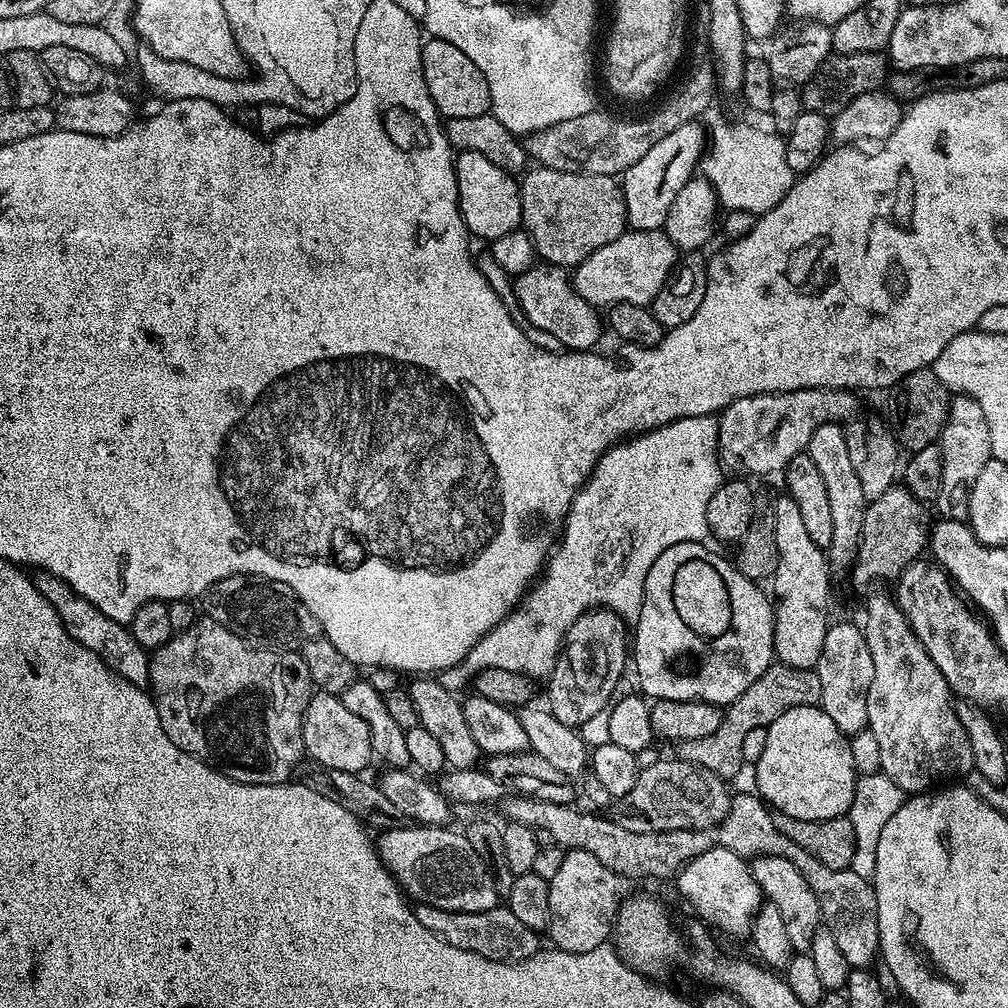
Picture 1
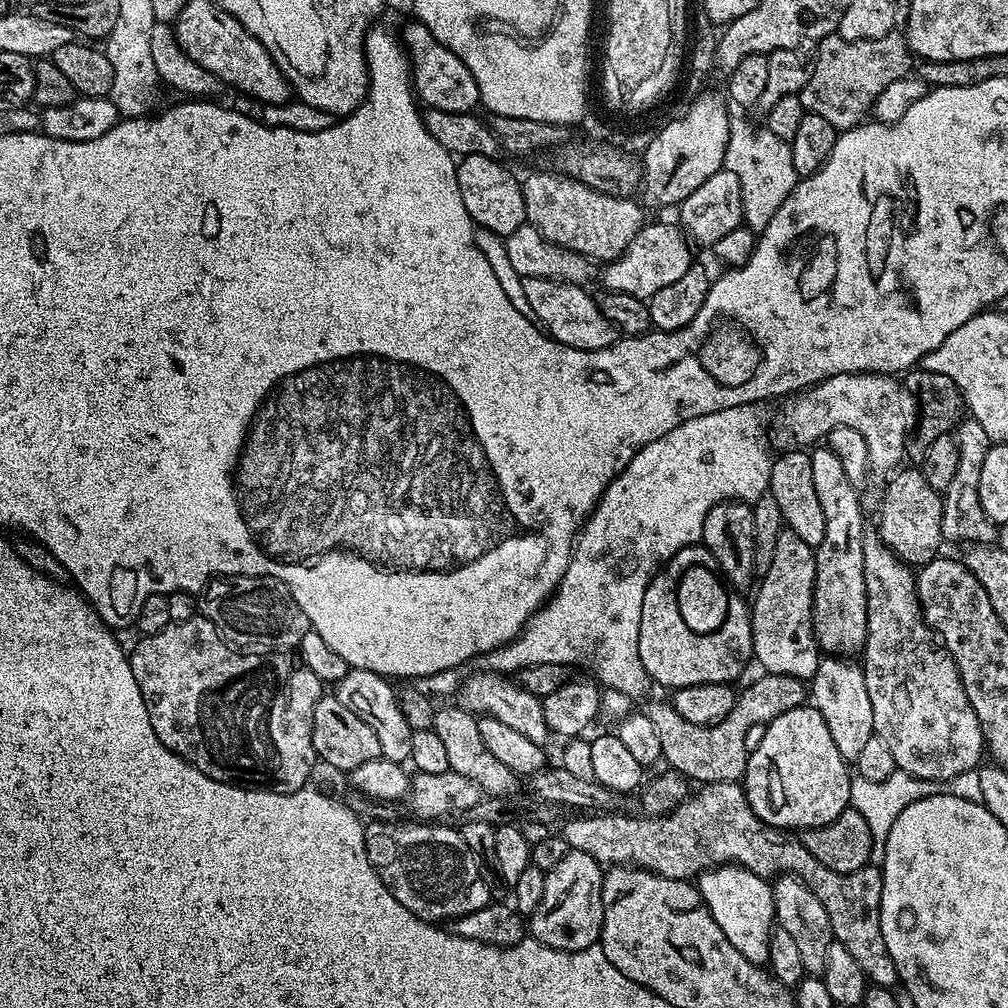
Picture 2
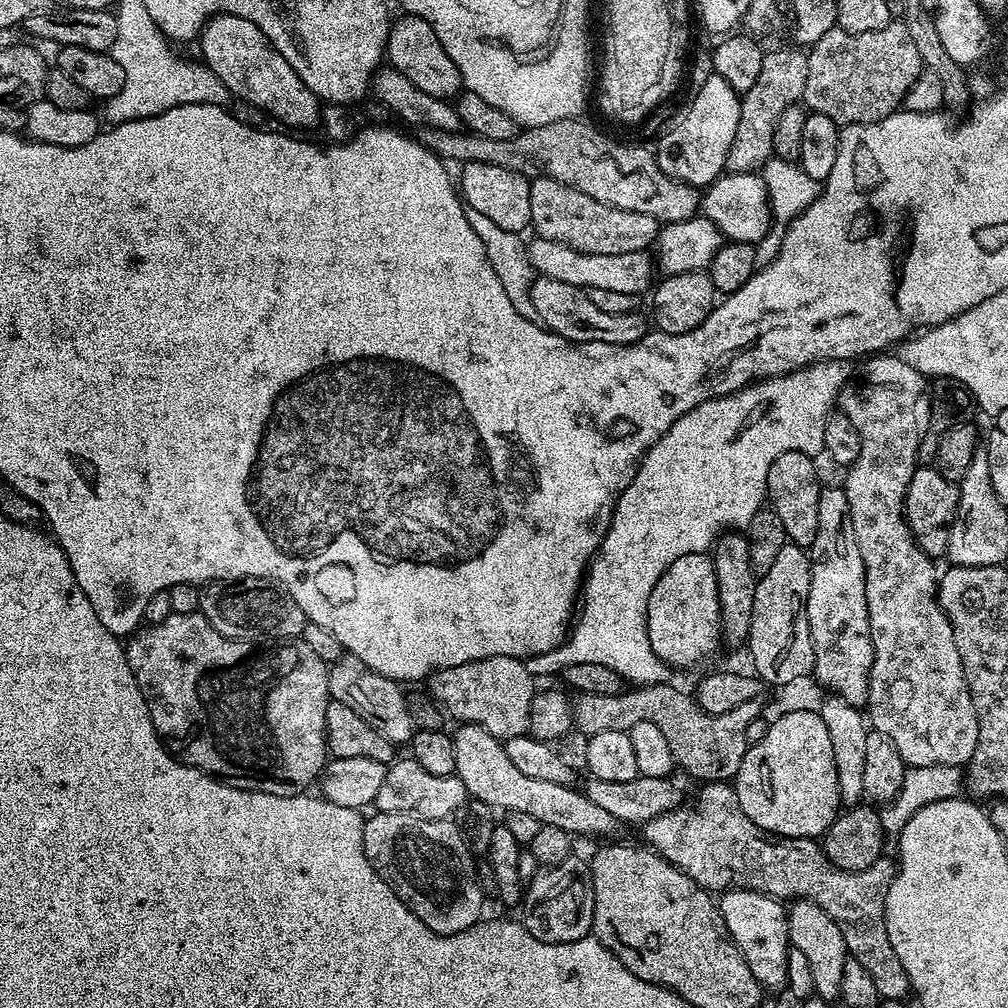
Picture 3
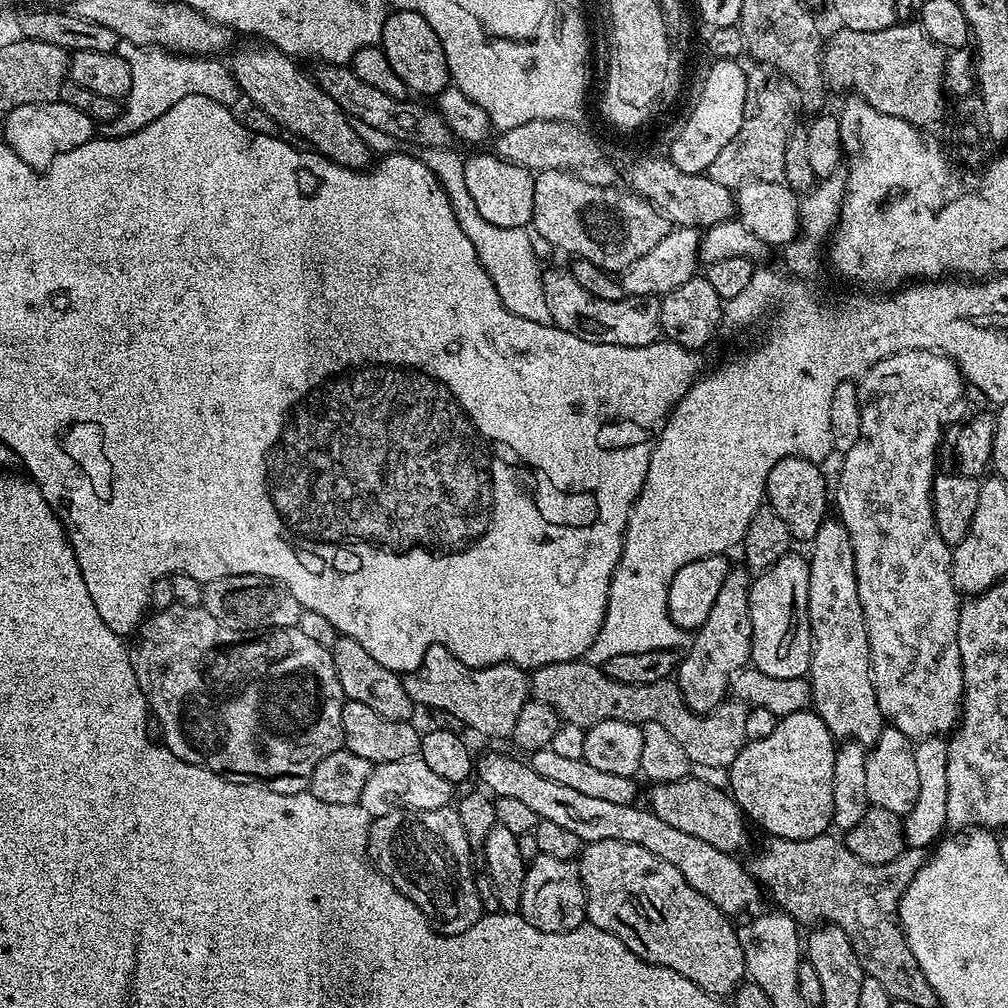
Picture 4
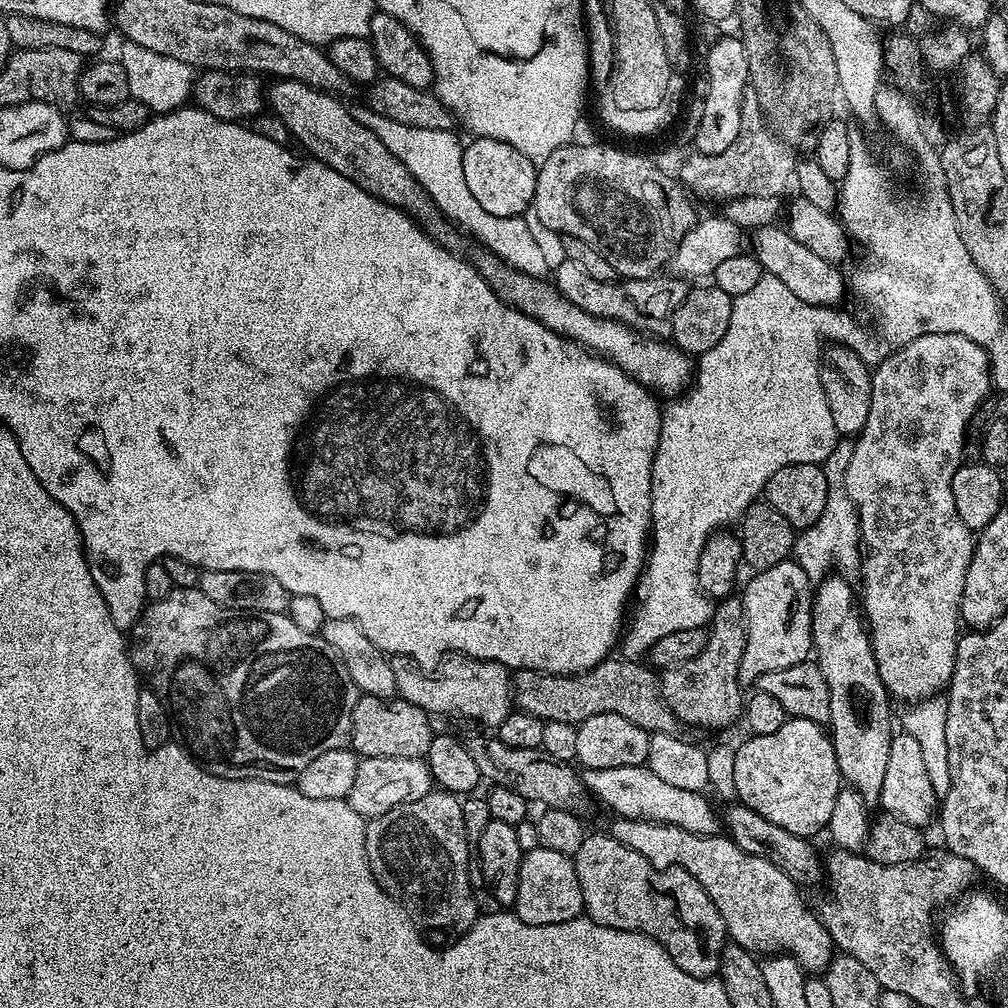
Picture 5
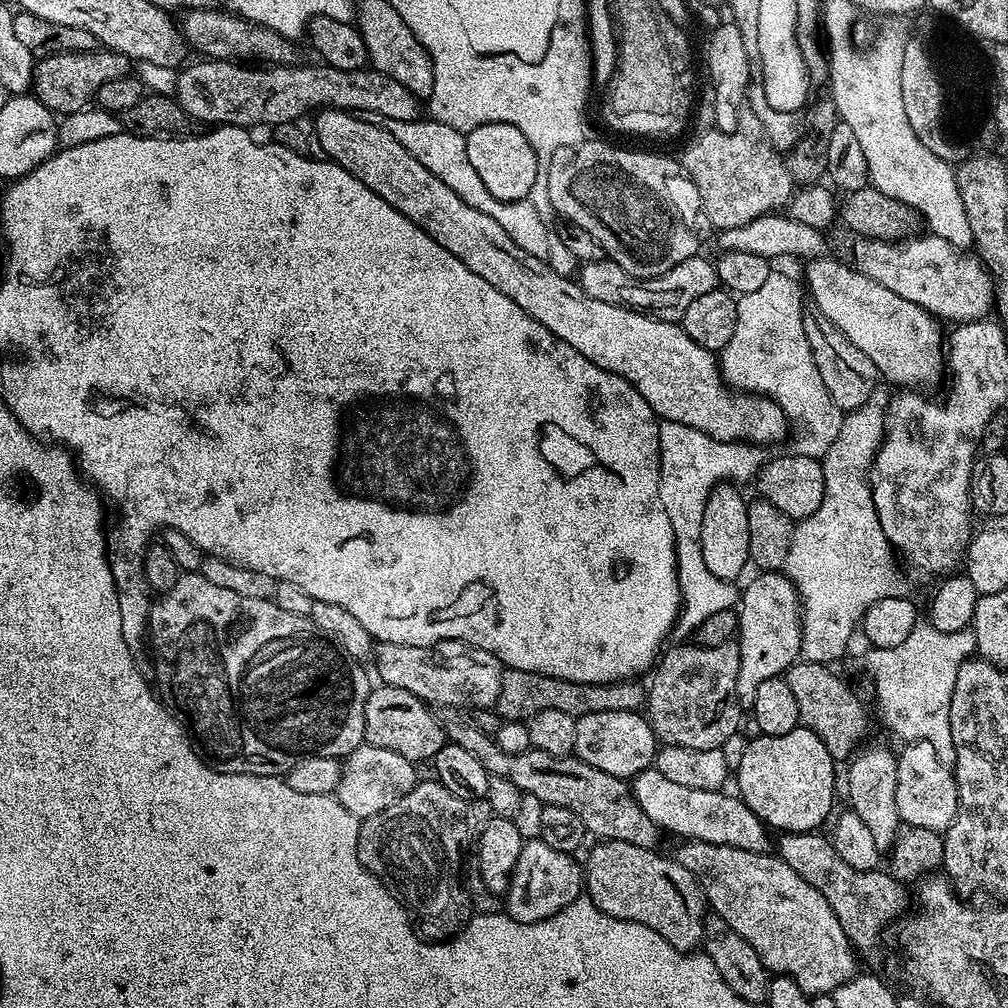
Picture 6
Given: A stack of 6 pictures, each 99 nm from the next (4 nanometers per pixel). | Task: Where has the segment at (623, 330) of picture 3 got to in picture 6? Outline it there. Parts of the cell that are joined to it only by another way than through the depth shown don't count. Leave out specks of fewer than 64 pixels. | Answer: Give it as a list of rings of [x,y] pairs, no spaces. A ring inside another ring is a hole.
[[[697,254],[686,258],[686,262],[678,262],[666,274],[654,276],[651,280],[641,280],[631,276],[622,266],[607,258],[595,260],[589,264],[581,263],[578,268],[578,283],[580,289],[590,298],[598,298],[598,302],[610,302],[610,306],[632,308],[635,312],[642,312],[652,316],[655,320],[683,321],[686,309],[702,294],[710,294],[710,290],[718,287],[716,266],[704,254]]]

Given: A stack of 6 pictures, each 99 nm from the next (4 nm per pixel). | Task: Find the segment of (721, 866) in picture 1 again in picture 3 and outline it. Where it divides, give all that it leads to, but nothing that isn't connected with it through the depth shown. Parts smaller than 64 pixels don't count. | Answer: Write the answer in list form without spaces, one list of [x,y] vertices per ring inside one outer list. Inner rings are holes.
[[[731,887],[721,896],[724,897],[719,897],[718,903],[722,922],[726,922],[726,930],[730,934],[730,938],[746,958],[746,966],[750,966],[750,974],[754,974],[760,987],[769,993],[783,993],[788,986],[786,962],[790,947],[788,913],[785,905],[772,896],[745,888]]]

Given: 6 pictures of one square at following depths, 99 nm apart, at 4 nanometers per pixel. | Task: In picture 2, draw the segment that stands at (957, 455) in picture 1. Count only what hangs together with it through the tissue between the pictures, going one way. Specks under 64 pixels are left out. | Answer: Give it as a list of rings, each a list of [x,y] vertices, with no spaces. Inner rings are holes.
[[[965,418],[956,425],[954,435],[958,442],[958,470],[954,473],[954,482],[942,493],[944,498],[944,509],[942,510],[942,530],[945,541],[965,540],[965,545],[975,546],[978,544],[992,544],[997,539],[998,528],[990,518],[986,516],[986,511],[982,510],[982,505],[978,498],[979,474],[982,471],[982,462],[985,461],[987,450],[993,445],[993,440],[982,430],[982,422],[975,418]]]

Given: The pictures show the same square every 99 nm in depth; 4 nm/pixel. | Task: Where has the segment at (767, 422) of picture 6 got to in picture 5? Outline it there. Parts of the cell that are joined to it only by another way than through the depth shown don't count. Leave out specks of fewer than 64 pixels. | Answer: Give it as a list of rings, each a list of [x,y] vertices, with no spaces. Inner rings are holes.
[[[277,79],[273,84],[276,85],[272,90],[269,89],[266,98],[271,115],[277,116],[288,127],[289,137],[293,141],[297,140],[311,159],[330,165],[338,170],[338,174],[350,178],[350,182],[362,186],[362,190],[407,212],[445,248],[459,249],[461,233],[440,212],[423,186],[416,181],[414,174],[410,174],[410,170],[394,154],[390,154],[381,133],[378,134],[374,129],[367,128],[362,121],[355,120],[351,110],[346,105],[339,104],[335,95],[319,92],[317,88],[297,80]],[[480,250],[476,260],[474,259],[474,266],[480,271],[480,277],[500,295],[501,300],[513,308],[519,308],[527,316],[533,316],[539,324],[554,330],[567,340],[573,340],[575,344],[580,344],[588,351],[603,356],[610,363],[617,364],[627,376],[633,376],[644,388],[661,397],[676,398],[689,387],[694,376],[694,364],[688,353],[681,352],[675,344],[663,344],[662,341],[648,336],[652,334],[629,328],[628,325],[620,324],[616,320],[586,314],[586,310],[578,310],[574,302],[567,300],[556,289],[555,283],[544,278],[527,276],[517,268],[509,268],[487,250]]]

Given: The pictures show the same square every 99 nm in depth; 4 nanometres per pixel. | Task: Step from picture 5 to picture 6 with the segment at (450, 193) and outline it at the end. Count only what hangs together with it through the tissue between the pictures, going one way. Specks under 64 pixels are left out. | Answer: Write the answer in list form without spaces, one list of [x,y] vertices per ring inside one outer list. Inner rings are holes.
[[[431,118],[414,121],[385,119],[383,126],[387,132],[394,134],[394,138],[398,138],[398,142],[402,142],[402,146],[406,146],[406,150],[410,150],[410,154],[414,154],[414,158],[418,158],[418,162],[422,162],[422,166],[426,166],[426,170],[430,170],[430,174],[434,174],[434,178],[442,178],[442,182],[446,182],[446,186],[450,186],[450,190],[454,190],[462,202],[474,206],[474,210],[482,210],[482,214],[490,214],[490,218],[494,218],[494,222],[498,222],[498,226],[502,226],[502,230],[506,230],[506,234],[510,234],[510,238],[514,238],[514,242],[522,246],[526,254],[547,257],[551,240],[549,225],[542,221],[528,199],[502,202],[494,198],[486,186],[482,186],[482,178],[478,178],[466,154],[465,133],[454,130],[454,126],[442,126],[442,122]]]

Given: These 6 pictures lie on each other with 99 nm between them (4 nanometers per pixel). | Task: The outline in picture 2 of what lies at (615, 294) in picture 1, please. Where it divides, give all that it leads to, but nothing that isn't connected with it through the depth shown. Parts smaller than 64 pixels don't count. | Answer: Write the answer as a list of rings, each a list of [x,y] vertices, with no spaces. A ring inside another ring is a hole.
[[[645,223],[634,242],[630,242],[630,246],[626,246],[626,250],[616,259],[603,265],[603,287],[610,292],[634,294],[634,298],[646,302],[651,296],[658,294],[662,286],[670,286],[670,282],[682,278],[682,274],[686,274],[686,270],[690,270],[694,263],[693,245],[689,237],[675,223],[672,224]]]

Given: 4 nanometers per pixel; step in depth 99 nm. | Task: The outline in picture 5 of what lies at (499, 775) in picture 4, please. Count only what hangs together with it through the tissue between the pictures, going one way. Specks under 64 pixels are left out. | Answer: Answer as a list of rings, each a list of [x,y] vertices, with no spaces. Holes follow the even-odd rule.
[[[623,818],[613,819],[610,834],[618,842],[622,842],[622,846],[630,846],[630,850],[634,850],[638,854],[642,854],[642,858],[646,858],[650,862],[650,866],[655,868],[681,868],[686,870],[686,874],[690,874],[698,882],[698,886],[702,886],[702,890],[706,890],[706,894],[710,894],[710,898],[714,902],[714,906],[718,906],[718,914],[722,914],[722,922],[726,926],[731,943],[742,946],[746,951],[753,954],[787,954],[804,967],[805,973],[820,974],[827,969],[828,965],[834,959],[834,937],[826,930],[823,919],[819,915],[816,916],[808,909],[808,904],[804,901],[804,896],[800,893],[801,885],[791,880],[782,870],[778,870],[778,866],[774,866],[774,862],[766,862],[766,858],[754,858],[754,854],[746,854],[746,850],[742,850],[737,846],[732,837],[727,834],[717,834],[715,836],[703,836],[702,834],[690,834],[690,830],[682,830],[682,826],[670,826],[662,822],[654,822],[653,820],[626,820]]]

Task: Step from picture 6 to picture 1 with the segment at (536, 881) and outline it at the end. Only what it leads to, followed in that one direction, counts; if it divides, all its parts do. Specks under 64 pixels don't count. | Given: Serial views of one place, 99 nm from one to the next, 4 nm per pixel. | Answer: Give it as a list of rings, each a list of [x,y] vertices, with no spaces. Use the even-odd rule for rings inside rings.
[[[573,848],[565,851],[562,858],[562,867],[558,869],[558,874],[548,881],[548,893],[550,894],[550,922],[546,929],[546,936],[553,940],[555,947],[562,952],[573,952],[582,954],[586,950],[594,950],[594,946],[602,946],[609,943],[616,927],[616,914],[620,910],[622,895],[616,889],[618,877],[615,872],[611,872],[594,854],[586,854],[586,850]]]

